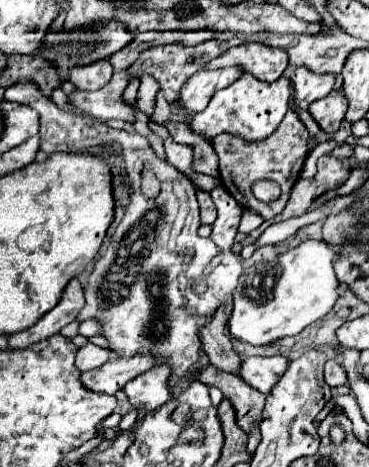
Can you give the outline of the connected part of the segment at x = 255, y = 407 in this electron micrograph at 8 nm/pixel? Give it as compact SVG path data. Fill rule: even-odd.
M212 365L198 369L198 375L194 375L200 383L206 383L208 387L216 387L224 393L226 399L230 399L238 427L242 427L246 433L252 425L258 425L262 419L262 409L266 397L260 391L254 391L250 385L246 385L238 375L218 371Z

